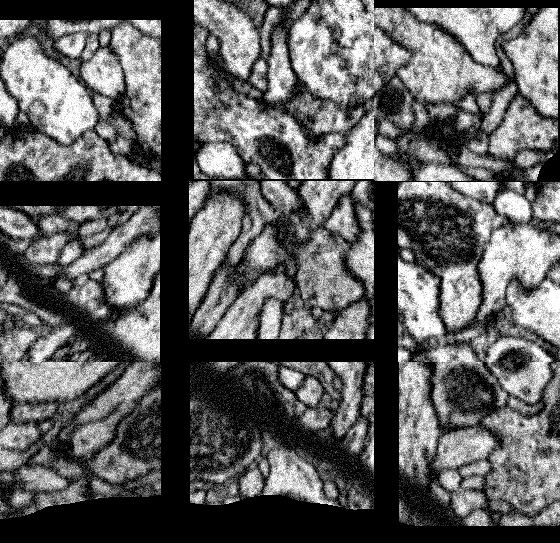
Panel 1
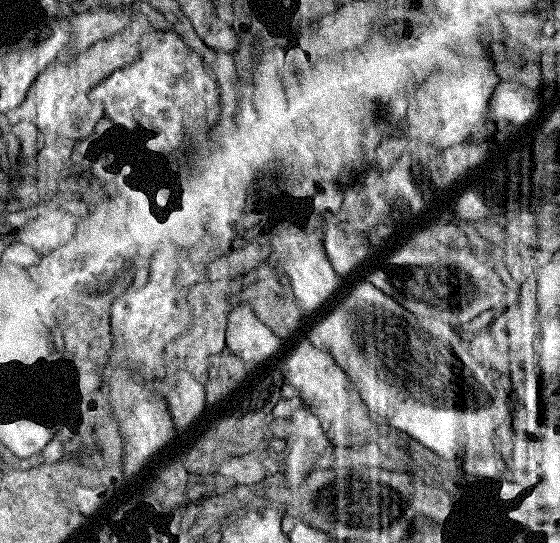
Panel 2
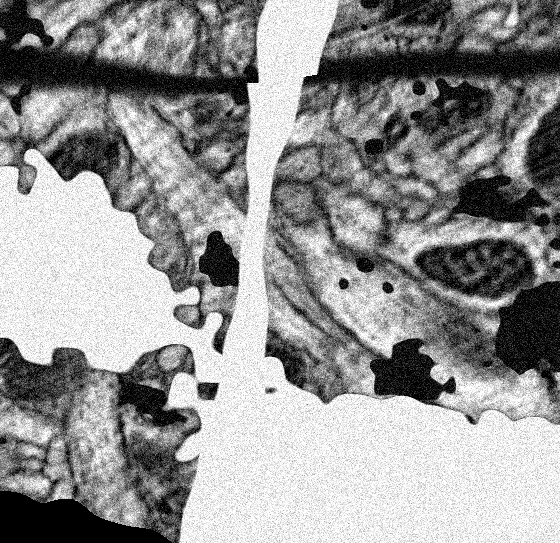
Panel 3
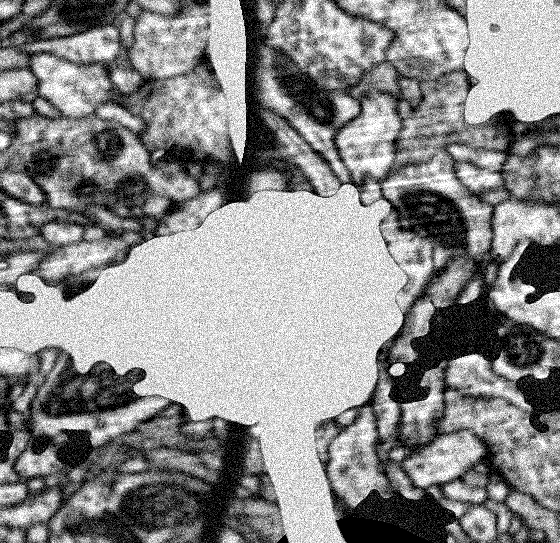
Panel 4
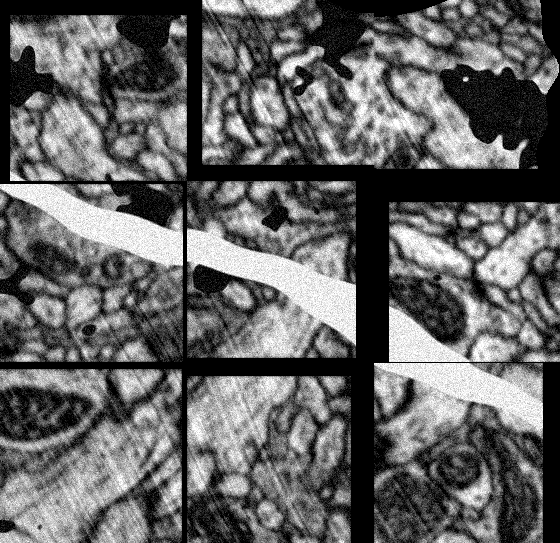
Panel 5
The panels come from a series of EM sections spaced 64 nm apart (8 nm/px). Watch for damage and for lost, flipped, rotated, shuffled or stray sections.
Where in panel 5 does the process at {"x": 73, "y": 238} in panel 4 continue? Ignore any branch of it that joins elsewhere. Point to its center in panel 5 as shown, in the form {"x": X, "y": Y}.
{"x": 81, "y": 305}

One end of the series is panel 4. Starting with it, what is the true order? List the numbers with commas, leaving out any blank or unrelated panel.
4, 2, 1, 3, 5

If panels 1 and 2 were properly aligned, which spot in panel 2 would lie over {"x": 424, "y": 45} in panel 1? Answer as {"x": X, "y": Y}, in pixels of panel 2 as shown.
{"x": 71, "y": 86}

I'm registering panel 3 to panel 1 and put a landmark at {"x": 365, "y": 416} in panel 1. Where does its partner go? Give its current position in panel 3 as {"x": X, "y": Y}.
{"x": 116, "y": 391}

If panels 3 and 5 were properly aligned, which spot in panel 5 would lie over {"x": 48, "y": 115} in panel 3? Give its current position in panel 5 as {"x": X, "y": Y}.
{"x": 453, "y": 268}

